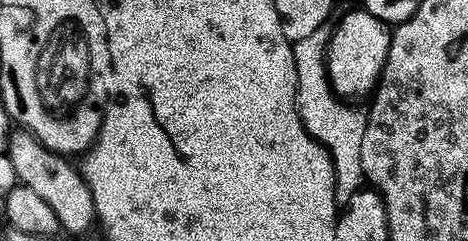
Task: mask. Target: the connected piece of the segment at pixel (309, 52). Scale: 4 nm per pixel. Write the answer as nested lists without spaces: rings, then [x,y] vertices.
[[[323,28],[304,36],[304,40],[293,43],[298,81],[294,104],[306,131],[330,154],[334,165],[334,196],[339,203],[346,204],[353,194],[364,186],[360,168],[360,148],[364,145],[367,111],[357,110],[354,107],[357,105],[337,96],[330,86],[326,70],[326,47],[330,35],[331,31]]]

